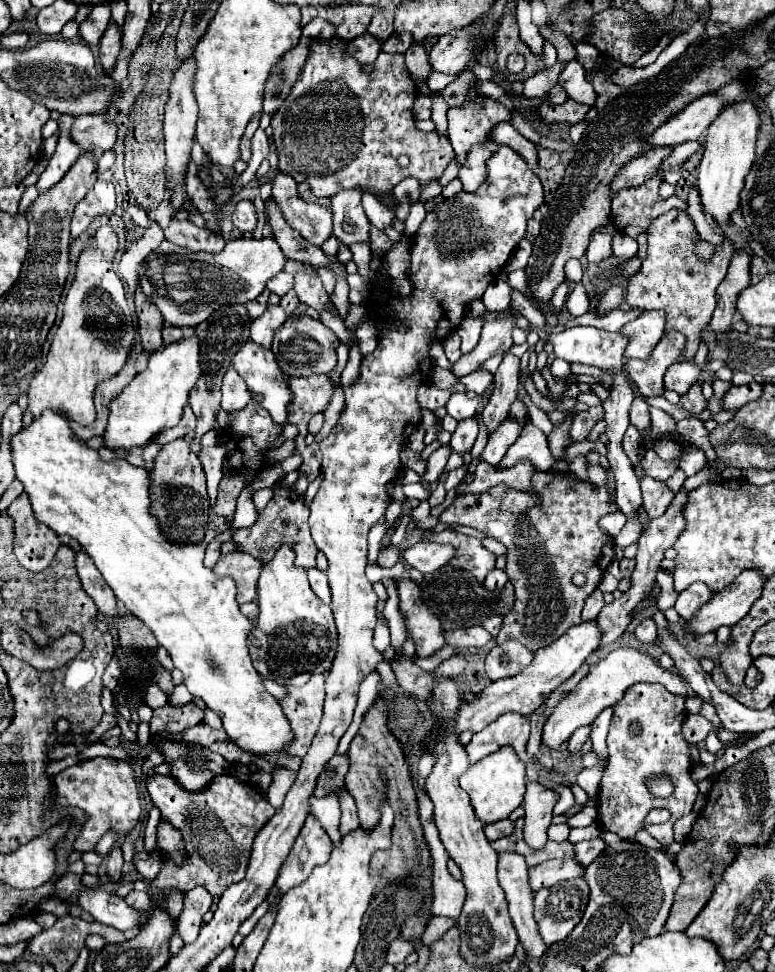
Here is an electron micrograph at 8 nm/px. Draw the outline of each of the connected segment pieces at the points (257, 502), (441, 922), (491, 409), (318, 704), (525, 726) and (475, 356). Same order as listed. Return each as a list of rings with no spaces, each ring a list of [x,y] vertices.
[[[269,487],[259,490],[253,496],[253,502],[258,513],[261,513],[264,510],[266,504],[271,499],[272,495],[273,495],[273,488]]]
[[[434,916],[430,918],[430,922],[426,924],[426,934],[422,934],[422,944],[432,944],[436,942],[438,938],[442,938],[442,934],[454,926],[454,920],[452,918],[440,918],[440,916]]]
[[[506,352],[494,374],[496,390],[482,412],[488,432],[492,432],[508,416],[512,402],[518,400],[518,372],[520,372],[520,358]]]
[[[316,674],[302,688],[286,686],[288,694],[278,700],[294,730],[294,742],[290,742],[282,754],[304,758],[310,748],[310,742],[322,722],[322,706],[326,700],[324,680],[324,674]]]
[[[506,712],[496,722],[488,724],[482,732],[476,732],[466,746],[470,762],[476,764],[484,756],[496,752],[502,746],[512,746],[518,758],[526,764],[530,756],[526,754],[526,742],[530,736],[530,722],[518,712]]]
[[[508,316],[508,318],[494,318],[494,320],[486,320],[482,326],[482,338],[478,342],[478,346],[470,352],[464,354],[452,368],[452,372],[456,376],[466,376],[474,370],[478,370],[478,366],[496,354],[502,354],[506,350],[510,350],[512,342],[512,330],[516,328],[516,318]]]

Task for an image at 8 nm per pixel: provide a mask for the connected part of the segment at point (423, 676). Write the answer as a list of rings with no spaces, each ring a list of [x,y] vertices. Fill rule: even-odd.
[[[408,640],[402,644],[400,650],[396,650],[396,660],[392,666],[398,684],[402,686],[402,690],[406,690],[408,694],[412,694],[418,700],[428,700],[430,698],[430,688],[432,688],[432,674],[420,670],[414,662],[414,644],[410,644]]]

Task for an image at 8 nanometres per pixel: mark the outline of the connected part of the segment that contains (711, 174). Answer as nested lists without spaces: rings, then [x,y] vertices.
[[[742,98],[726,106],[708,128],[704,156],[698,166],[698,190],[704,210],[710,212],[716,222],[726,222],[730,214],[738,208],[744,178],[754,162],[756,136],[758,136],[758,110],[754,102],[742,102]]]

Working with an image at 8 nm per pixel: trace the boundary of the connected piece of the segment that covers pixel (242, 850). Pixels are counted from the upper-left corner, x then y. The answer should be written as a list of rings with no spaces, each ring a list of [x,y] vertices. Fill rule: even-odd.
[[[162,774],[150,776],[146,786],[154,806],[160,810],[160,822],[170,822],[176,830],[182,830],[182,842],[186,842],[186,858],[180,864],[166,856],[162,858],[162,868],[152,882],[152,896],[170,888],[188,892],[196,886],[204,886],[212,896],[220,896],[226,886],[244,878],[252,840],[276,812],[258,788],[232,774],[212,778],[212,782],[200,792],[190,792],[182,788],[174,776]],[[220,826],[230,840],[220,840]]]

